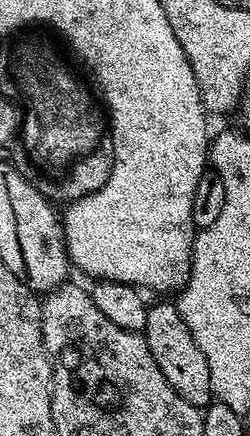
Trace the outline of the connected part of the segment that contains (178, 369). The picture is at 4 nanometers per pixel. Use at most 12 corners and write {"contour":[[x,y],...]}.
{"contour":[[171,300],[143,334],[166,383],[195,409],[214,402],[210,366]]}

